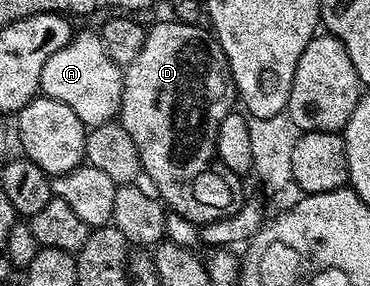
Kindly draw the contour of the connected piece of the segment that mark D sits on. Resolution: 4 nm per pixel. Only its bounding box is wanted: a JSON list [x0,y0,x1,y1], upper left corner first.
[118,18,246,226]

